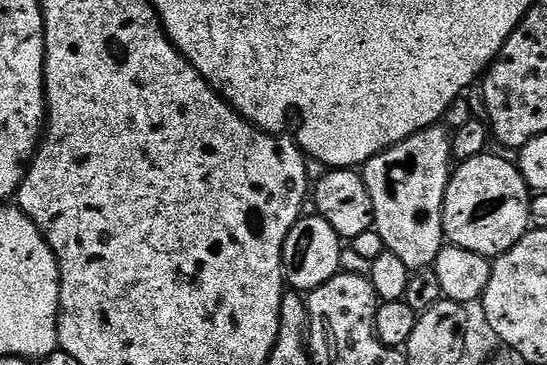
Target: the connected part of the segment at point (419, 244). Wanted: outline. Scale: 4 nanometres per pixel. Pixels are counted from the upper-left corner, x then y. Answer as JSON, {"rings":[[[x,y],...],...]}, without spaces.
{"rings":[[[440,123],[409,135],[409,139],[369,159],[361,169],[365,187],[369,187],[369,199],[373,199],[373,228],[381,235],[384,250],[397,255],[397,259],[401,259],[401,263],[405,263],[405,267],[412,271],[430,270],[445,244],[443,204],[447,184],[451,181],[453,172],[452,134],[449,129],[447,133],[445,126],[446,124]]]}

